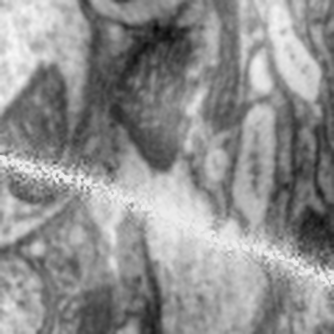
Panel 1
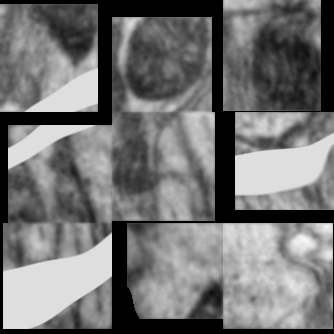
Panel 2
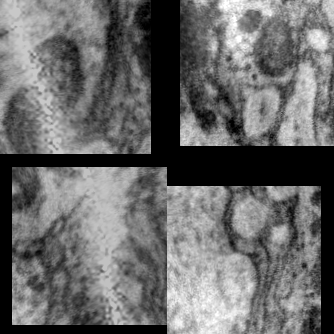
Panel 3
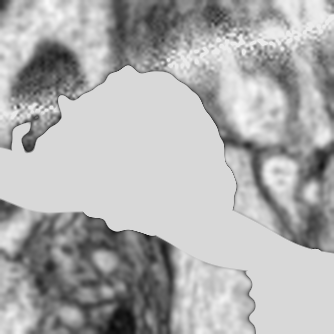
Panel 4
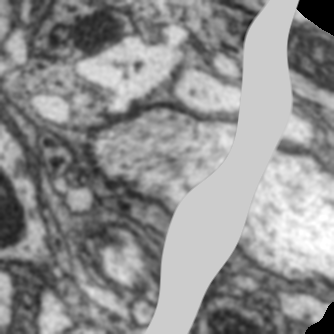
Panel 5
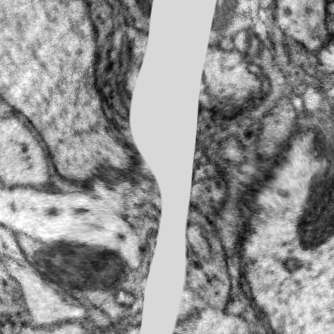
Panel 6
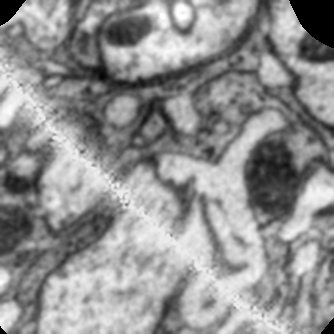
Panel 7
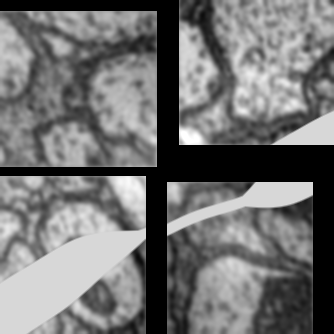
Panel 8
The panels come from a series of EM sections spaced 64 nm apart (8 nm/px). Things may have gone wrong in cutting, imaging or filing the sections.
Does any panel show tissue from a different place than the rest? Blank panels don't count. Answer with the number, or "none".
8

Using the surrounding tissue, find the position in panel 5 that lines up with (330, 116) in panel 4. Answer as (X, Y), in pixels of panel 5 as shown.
(163, 16)

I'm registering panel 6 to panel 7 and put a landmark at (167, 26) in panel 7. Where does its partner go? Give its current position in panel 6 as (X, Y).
(295, 248)

